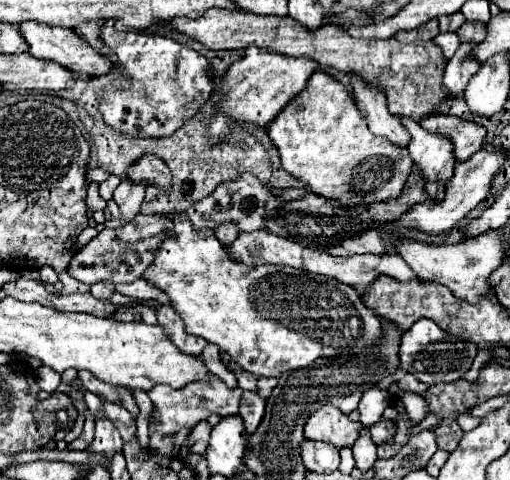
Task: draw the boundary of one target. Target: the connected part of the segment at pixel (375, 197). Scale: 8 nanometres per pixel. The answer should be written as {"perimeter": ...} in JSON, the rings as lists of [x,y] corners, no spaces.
{"perimeter":[[[315,71],[307,87],[295,97],[269,125],[269,137],[277,145],[281,155],[281,165],[293,177],[305,181],[313,193],[325,199],[337,199],[345,207],[355,207],[359,203],[387,201],[389,197],[399,197],[405,181],[411,173],[413,159],[405,147],[391,143],[385,137],[377,137],[369,131],[365,115],[359,111],[353,95],[329,73]]]}

